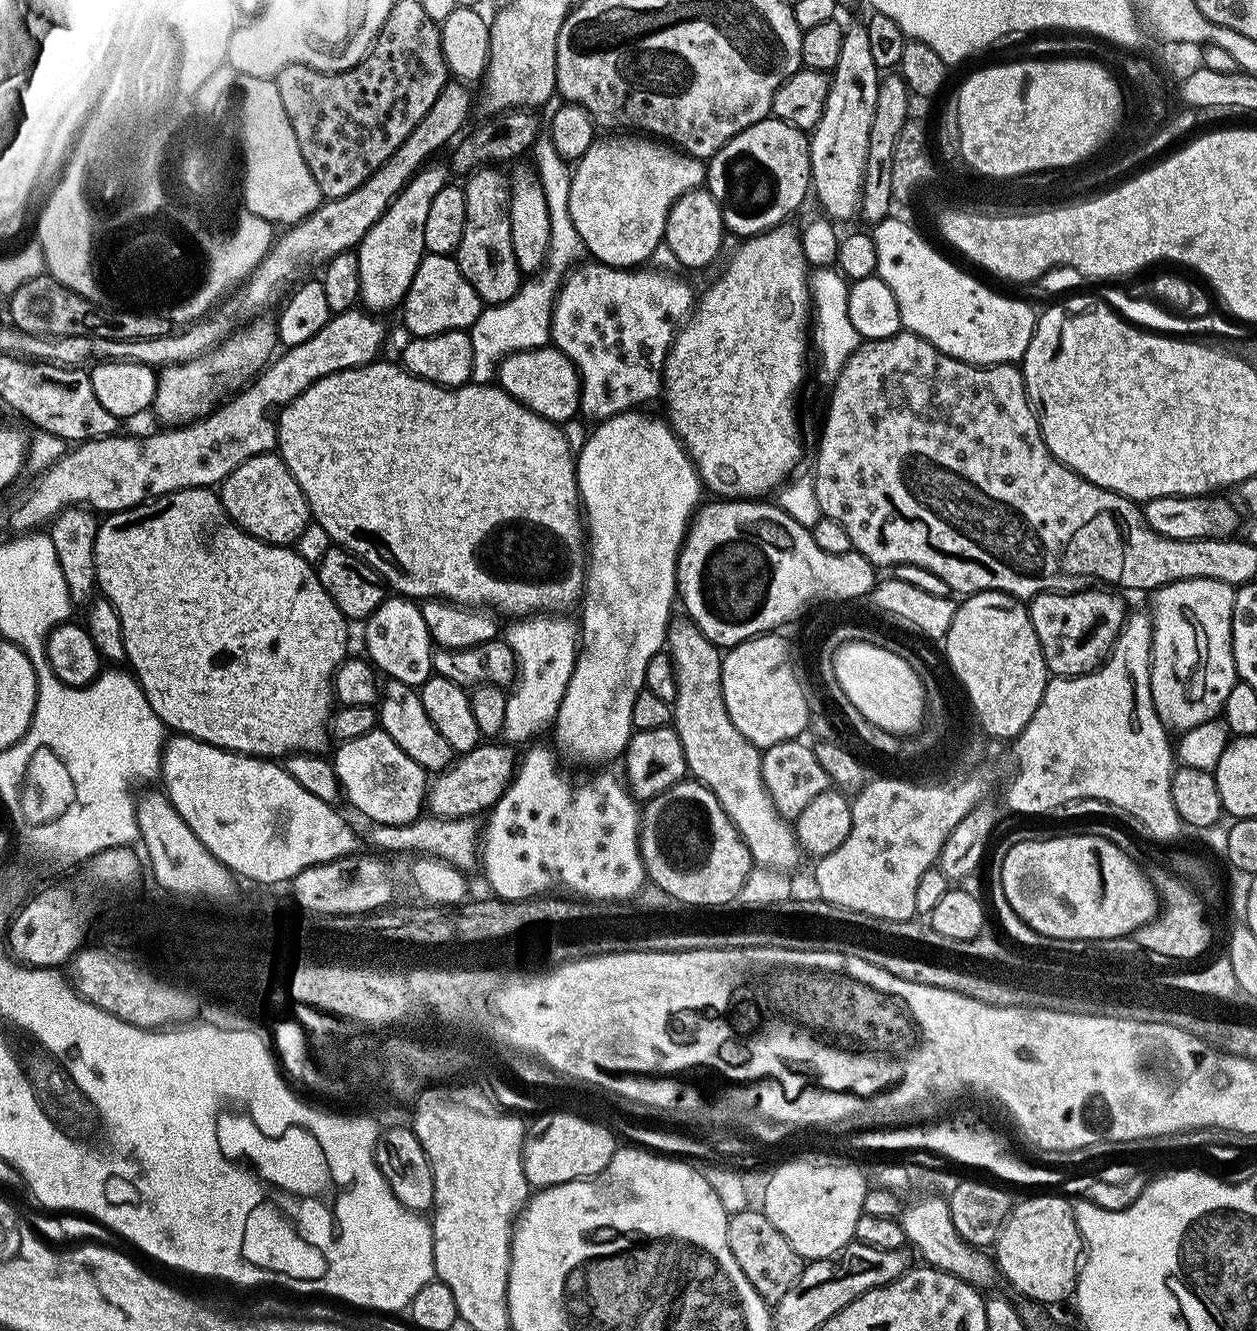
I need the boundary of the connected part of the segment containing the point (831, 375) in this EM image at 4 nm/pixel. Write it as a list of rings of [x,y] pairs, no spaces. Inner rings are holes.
[[[835,267],[812,268],[808,282],[810,293],[810,344],[820,355],[820,372],[828,379],[835,381],[837,374],[846,366],[850,354],[862,343],[858,330],[854,330],[854,322],[850,322],[848,297],[850,285],[844,281],[845,277],[837,272]]]

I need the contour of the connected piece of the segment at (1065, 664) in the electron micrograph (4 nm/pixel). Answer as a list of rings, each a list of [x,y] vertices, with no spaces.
[[[1093,586],[1083,592],[1043,592],[1027,601],[1030,622],[1034,622],[1034,634],[1038,634],[1044,661],[1052,676],[1081,676],[1095,672],[1104,663],[1104,657],[1111,652],[1126,615],[1123,598],[1112,592],[1115,591]]]

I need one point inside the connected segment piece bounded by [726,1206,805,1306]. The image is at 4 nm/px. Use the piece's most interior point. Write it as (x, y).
(772, 1265)

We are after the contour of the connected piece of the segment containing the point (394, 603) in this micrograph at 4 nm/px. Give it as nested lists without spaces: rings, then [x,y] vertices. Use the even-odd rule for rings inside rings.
[[[392,594],[385,598],[378,610],[363,621],[364,648],[367,659],[385,677],[406,683],[412,689],[419,689],[433,676],[432,653],[434,645],[432,635],[426,630],[426,618],[422,618],[420,604],[415,599]]]

